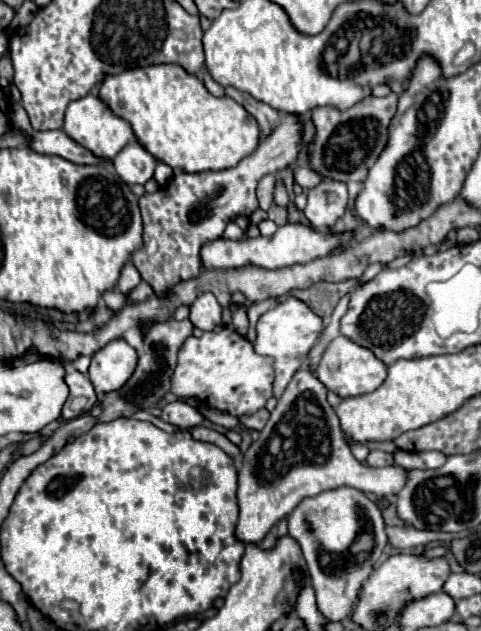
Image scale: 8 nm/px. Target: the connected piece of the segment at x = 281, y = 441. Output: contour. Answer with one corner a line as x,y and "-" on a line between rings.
299,370
279,398
259,438
243,454
235,538
243,544
261,544
267,532
289,516
301,498
315,496
327,488
355,486
375,496
393,496
403,488
403,480
403,468
371,468
351,454
351,448
343,440
339,418
327,404
327,388
309,370

